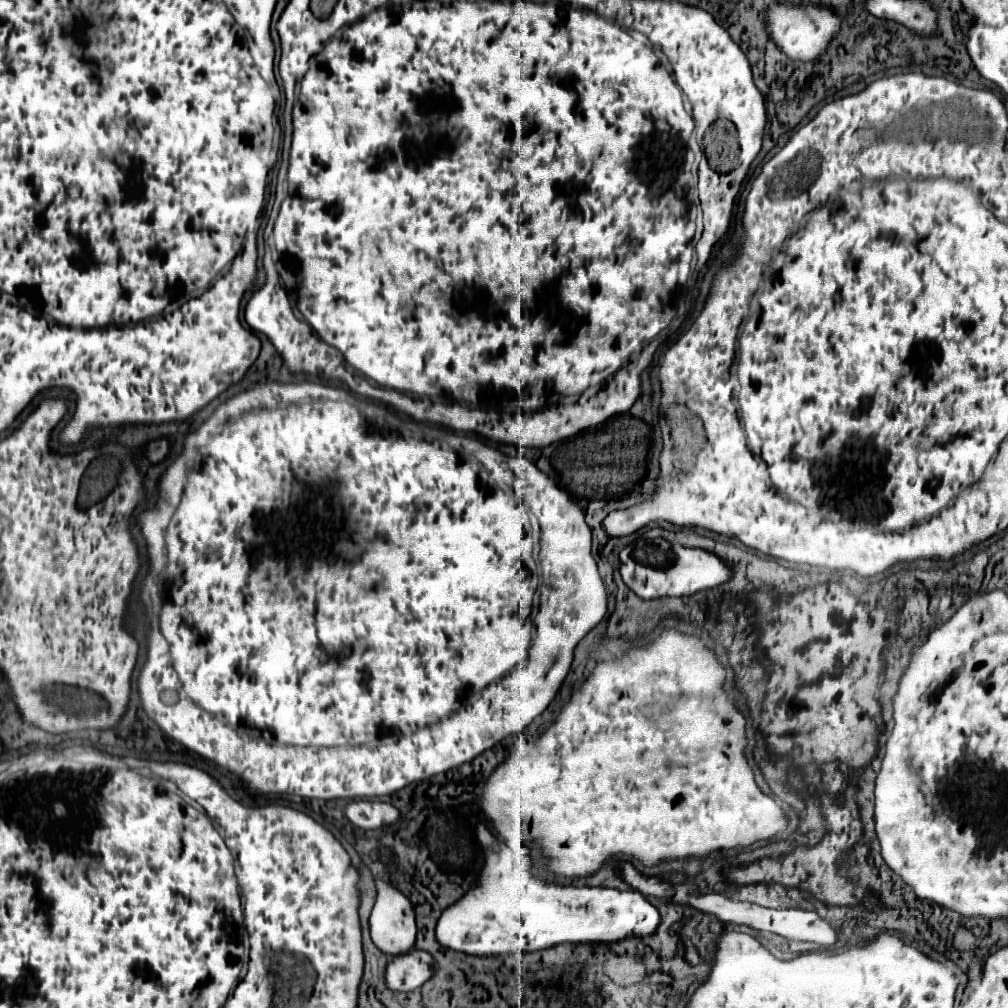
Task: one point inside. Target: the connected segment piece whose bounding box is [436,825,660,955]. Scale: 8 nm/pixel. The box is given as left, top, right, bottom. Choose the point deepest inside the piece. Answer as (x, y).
(509, 910)

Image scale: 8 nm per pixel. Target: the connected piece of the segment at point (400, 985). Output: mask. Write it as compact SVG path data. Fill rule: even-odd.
M412 949L406 955L394 957L386 969L386 985L392 991L414 991L422 987L434 971L434 959L426 951Z

